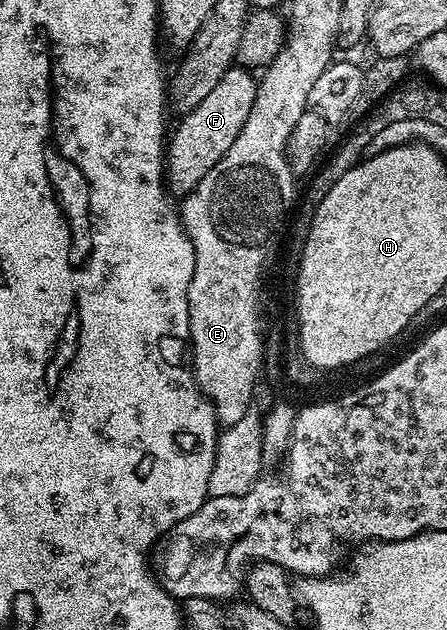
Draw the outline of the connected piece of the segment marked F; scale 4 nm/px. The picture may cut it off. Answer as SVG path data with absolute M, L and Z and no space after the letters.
M240 64L230 66L227 72L223 72L223 80L211 88L211 93L204 100L199 100L191 112L180 115L178 122L181 123L168 139L165 156L164 177L170 195L190 194L199 180L203 180L203 176L207 176L207 172L211 172L211 168L223 160L227 148L235 144L235 136L239 136L243 130L243 124L255 104L259 82L252 76L254 75Z

